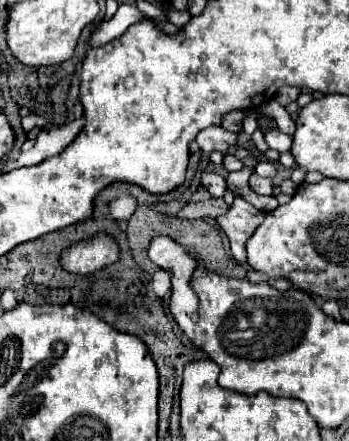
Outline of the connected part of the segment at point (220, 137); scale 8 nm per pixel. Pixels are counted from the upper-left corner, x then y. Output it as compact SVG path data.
M210 126L196 136L196 142L202 152L222 152L228 154L232 146L238 144L238 134L224 130L222 126Z

